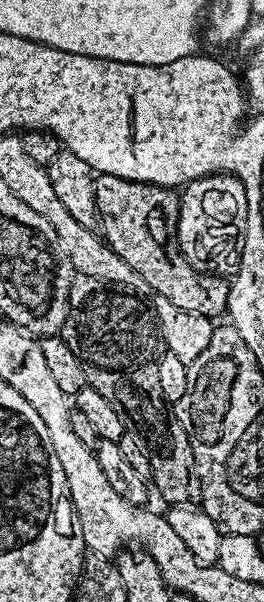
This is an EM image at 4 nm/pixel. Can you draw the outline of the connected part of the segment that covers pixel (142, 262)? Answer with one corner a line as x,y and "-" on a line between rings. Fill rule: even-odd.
97,174
93,191
99,230
105,243
143,276
153,294
171,300
171,304
183,308
183,312
195,312
214,320
228,311
230,283
216,274
203,274
195,269
177,245
177,213
181,199
176,189

